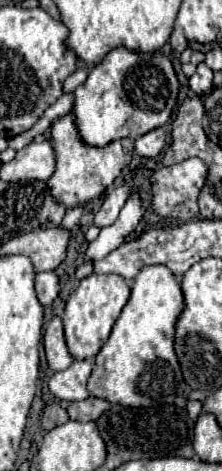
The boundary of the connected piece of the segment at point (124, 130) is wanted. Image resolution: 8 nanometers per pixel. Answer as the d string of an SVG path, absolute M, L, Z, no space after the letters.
M114 48L88 72L86 82L74 90L72 114L82 142L102 148L120 138L136 140L142 134L164 126L170 120L176 94L178 78L164 54L136 54L126 48Z

